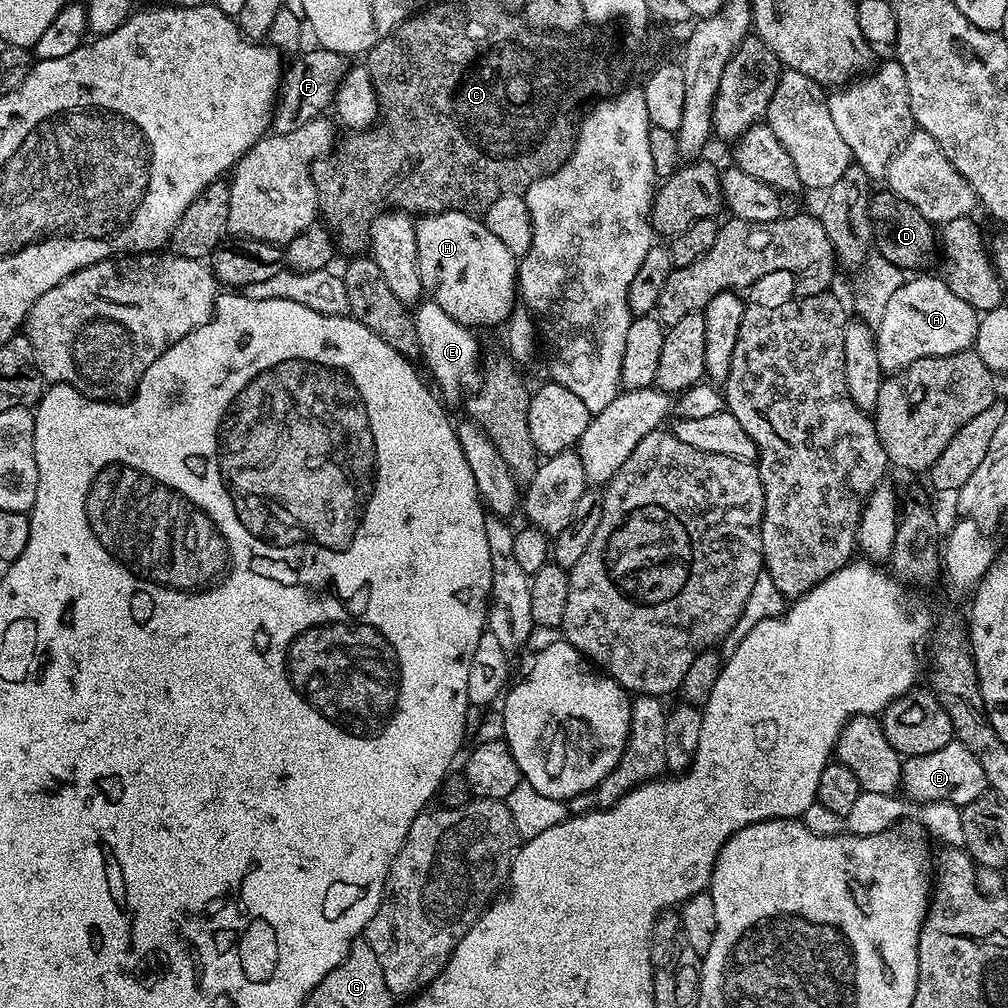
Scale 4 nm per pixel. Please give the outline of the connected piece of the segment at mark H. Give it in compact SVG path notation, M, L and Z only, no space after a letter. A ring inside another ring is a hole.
M433 212L421 220L415 225L418 274L430 300L468 329L503 325L518 304L518 257L475 215Z

